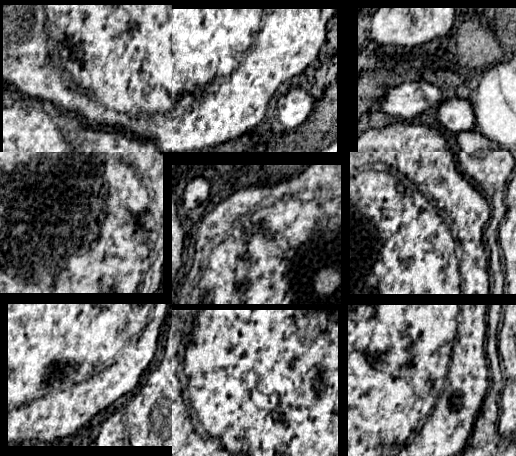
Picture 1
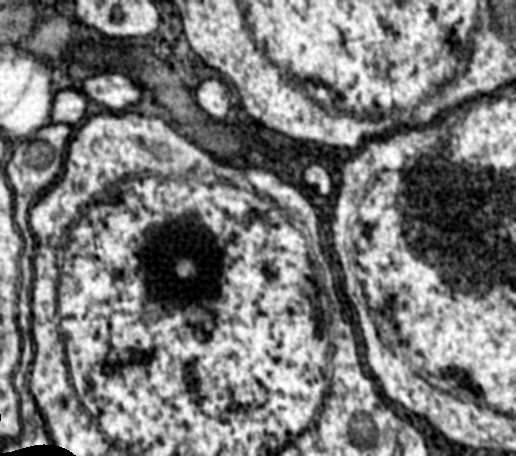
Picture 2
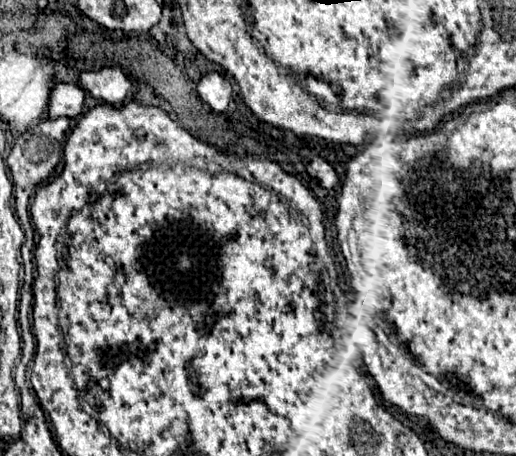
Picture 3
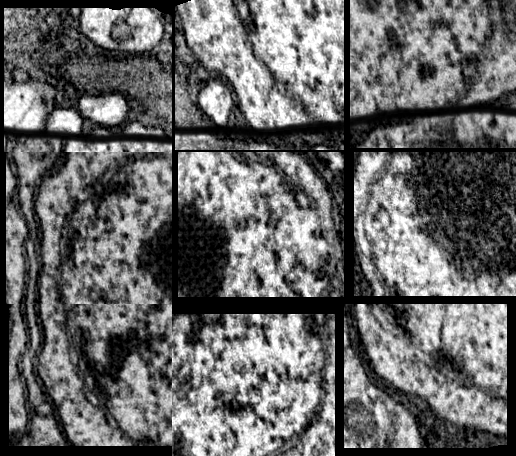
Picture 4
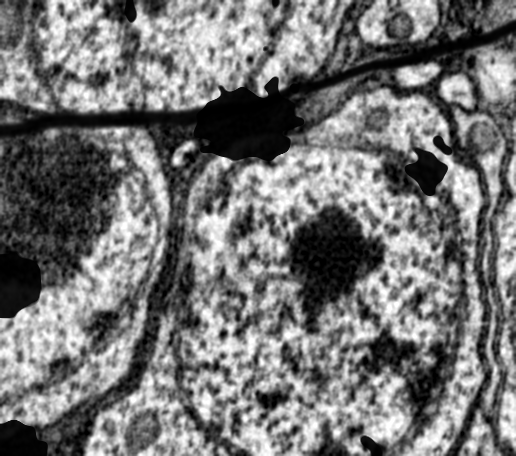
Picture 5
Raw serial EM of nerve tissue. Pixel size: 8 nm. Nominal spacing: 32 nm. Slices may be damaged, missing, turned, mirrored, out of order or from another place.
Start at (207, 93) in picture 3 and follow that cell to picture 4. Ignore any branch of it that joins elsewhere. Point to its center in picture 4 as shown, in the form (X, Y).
(213, 99)

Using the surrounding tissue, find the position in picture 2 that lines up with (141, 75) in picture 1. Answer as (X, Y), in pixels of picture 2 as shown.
(376, 71)

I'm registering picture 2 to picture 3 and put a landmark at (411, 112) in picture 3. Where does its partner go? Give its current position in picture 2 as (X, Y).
(414, 107)

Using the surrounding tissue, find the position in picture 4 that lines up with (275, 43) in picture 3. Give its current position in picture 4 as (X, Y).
(277, 55)

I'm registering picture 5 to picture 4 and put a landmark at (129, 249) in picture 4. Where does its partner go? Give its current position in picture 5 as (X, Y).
(390, 246)

